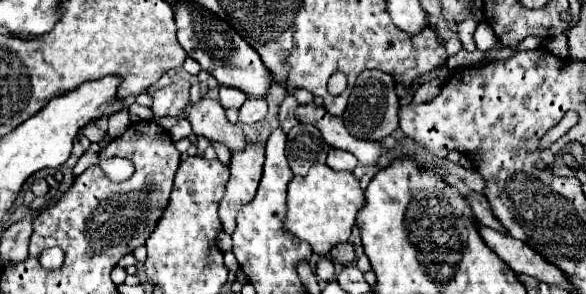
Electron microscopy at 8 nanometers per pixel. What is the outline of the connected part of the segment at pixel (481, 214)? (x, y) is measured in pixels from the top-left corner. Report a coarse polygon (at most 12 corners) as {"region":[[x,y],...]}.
{"region":[[482,193],[466,195],[476,219],[496,231],[506,231],[492,215]]}

